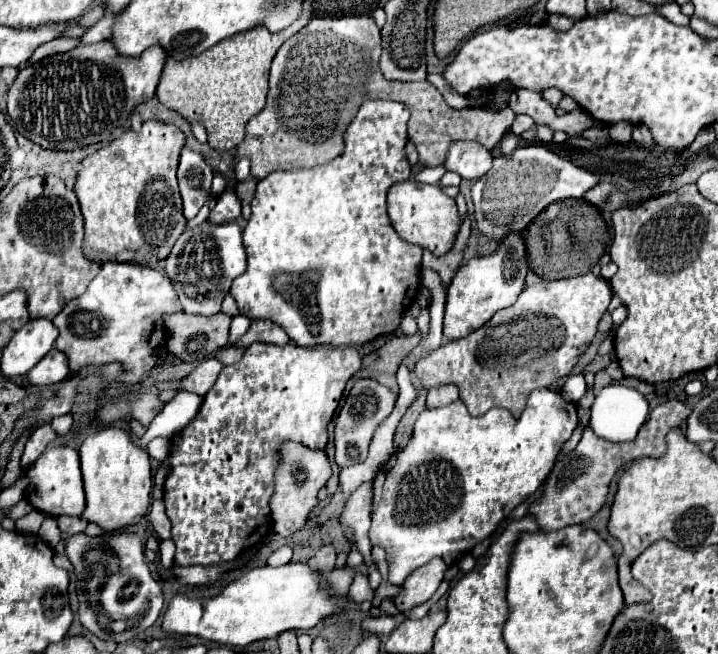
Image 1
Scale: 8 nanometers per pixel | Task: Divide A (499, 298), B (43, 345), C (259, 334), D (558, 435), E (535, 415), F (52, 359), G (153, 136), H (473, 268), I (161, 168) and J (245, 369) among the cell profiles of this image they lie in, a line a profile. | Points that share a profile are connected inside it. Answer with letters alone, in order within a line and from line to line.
A H
B
C
D E
F
G I
J

